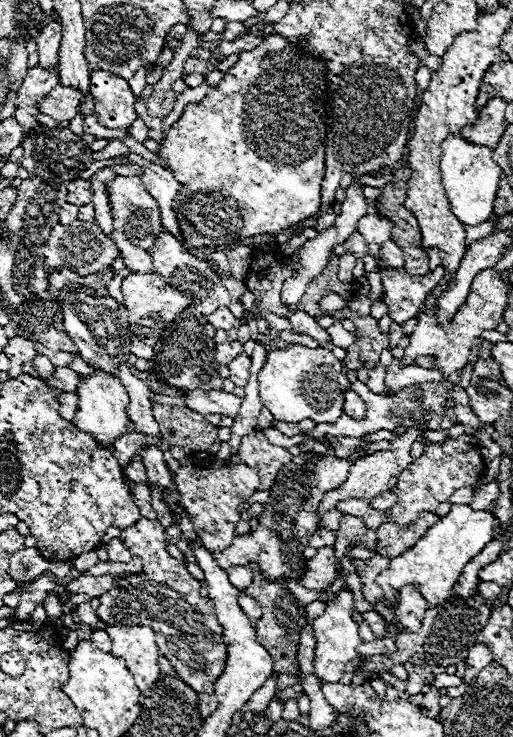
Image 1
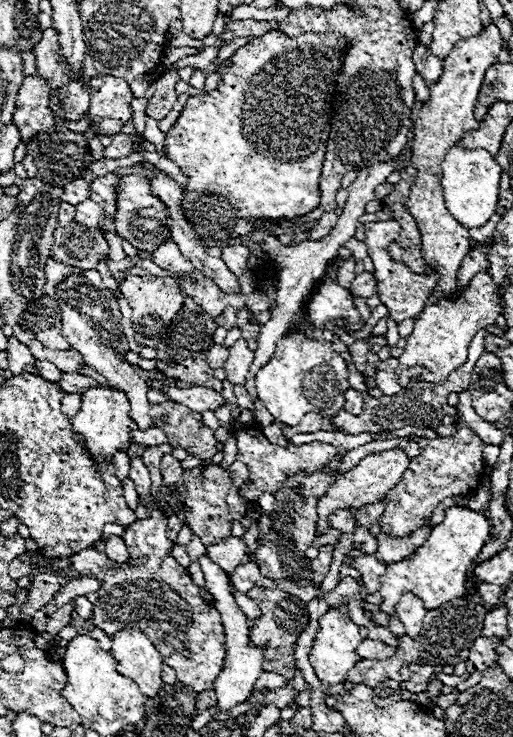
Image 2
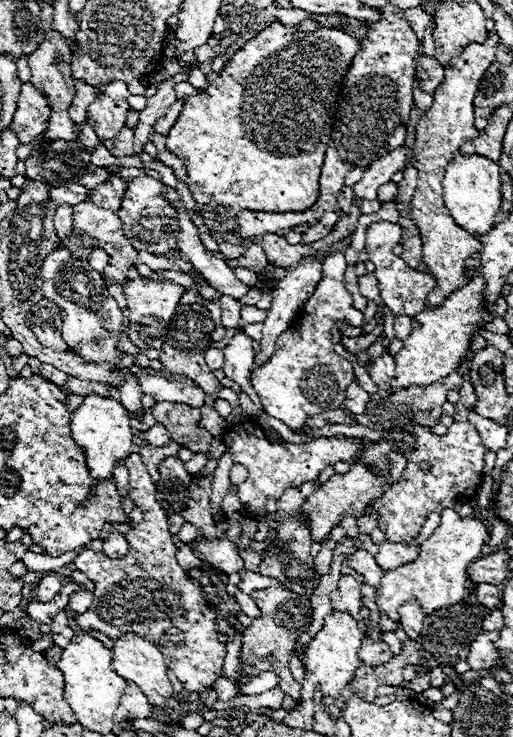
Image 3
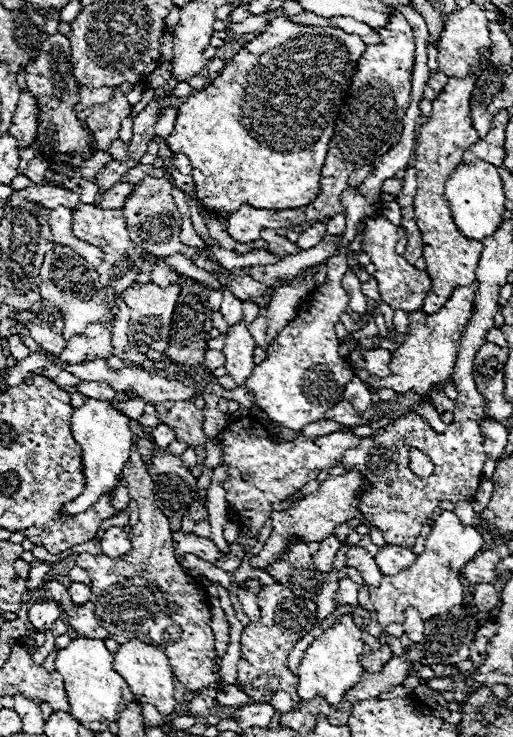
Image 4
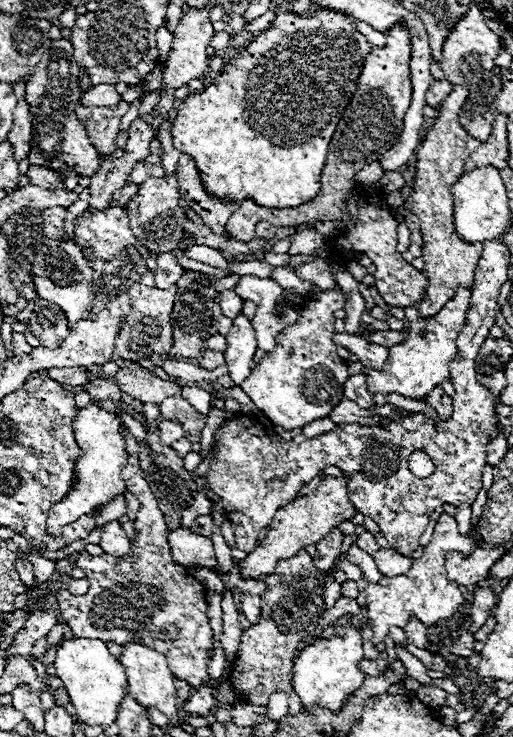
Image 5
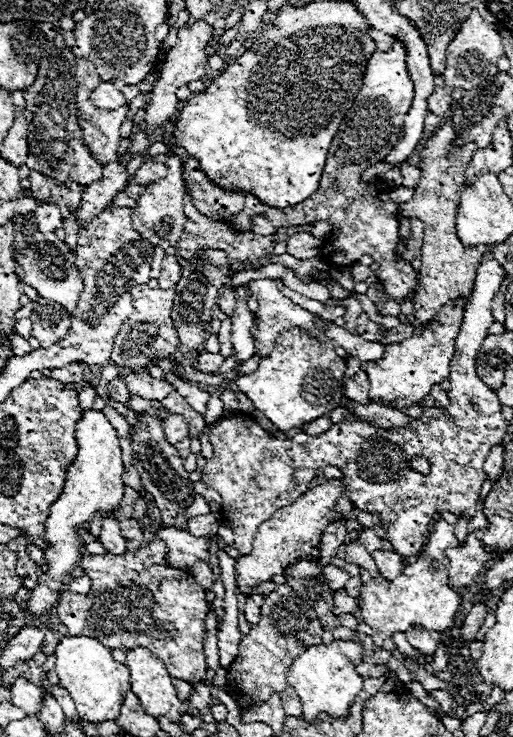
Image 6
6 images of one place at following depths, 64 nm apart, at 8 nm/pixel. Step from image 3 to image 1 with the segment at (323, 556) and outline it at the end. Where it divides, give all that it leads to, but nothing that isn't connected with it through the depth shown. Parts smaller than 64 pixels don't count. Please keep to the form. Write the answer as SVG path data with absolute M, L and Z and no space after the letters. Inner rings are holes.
M330 546L318 548L318 554L308 560L308 572L302 578L302 584L306 588L314 590L326 590L336 576L336 558L334 550Z

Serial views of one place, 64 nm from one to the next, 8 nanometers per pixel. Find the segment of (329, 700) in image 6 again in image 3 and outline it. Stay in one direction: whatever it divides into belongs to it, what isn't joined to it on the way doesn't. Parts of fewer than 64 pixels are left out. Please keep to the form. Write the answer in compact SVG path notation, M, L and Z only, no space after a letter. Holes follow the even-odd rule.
M334 610L330 616L326 616L322 630L312 638L304 654L304 684L300 690L301 700L312 699L314 690L320 690L324 696L330 698L340 698L340 692L352 682L356 668L362 666L362 660L358 658L358 648L362 644L362 638L366 638L366 634L358 628L356 620L348 612Z

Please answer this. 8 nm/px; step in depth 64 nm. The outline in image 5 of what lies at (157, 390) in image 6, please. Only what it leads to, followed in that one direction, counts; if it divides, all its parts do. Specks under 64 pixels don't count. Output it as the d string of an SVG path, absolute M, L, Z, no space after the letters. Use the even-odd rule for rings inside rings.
M122 368L116 372L114 380L120 384L122 392L126 392L142 402L160 404L164 398L180 394L180 386L176 382L162 380L154 374L150 374L146 368L142 368L142 370Z

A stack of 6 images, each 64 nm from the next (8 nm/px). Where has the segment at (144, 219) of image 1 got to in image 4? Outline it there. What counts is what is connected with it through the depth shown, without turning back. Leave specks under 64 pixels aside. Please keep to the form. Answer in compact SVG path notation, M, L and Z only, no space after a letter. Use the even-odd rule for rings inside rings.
M164 158L164 164L166 164L164 178L146 176L140 183L136 184L136 190L130 194L130 198L126 200L126 204L122 208L126 224L128 224L130 238L136 244L140 244L152 256L170 256L174 252L180 252L186 258L202 254L202 256L208 256L208 260L218 260L208 250L190 248L190 246L184 246L180 242L178 234L180 234L180 228L182 228L182 214L178 212L178 208L174 204L174 198L172 198L172 184L170 184L170 178L172 178L170 176L170 172L172 172L172 158Z

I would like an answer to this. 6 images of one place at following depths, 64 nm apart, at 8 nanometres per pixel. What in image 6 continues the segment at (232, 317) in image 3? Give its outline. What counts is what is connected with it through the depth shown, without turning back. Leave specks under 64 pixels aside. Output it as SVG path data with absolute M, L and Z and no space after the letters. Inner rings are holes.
M222 286L222 288L220 288L218 306L220 306L220 310L222 310L224 314L232 316L234 306L236 306L236 296L234 296L234 290L232 290L232 288L226 288L226 286Z

